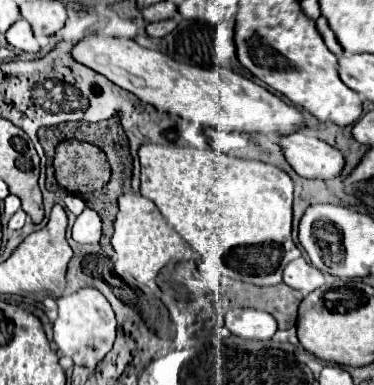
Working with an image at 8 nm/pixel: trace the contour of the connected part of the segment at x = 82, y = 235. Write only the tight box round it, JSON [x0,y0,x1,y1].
[72,208,102,244]

